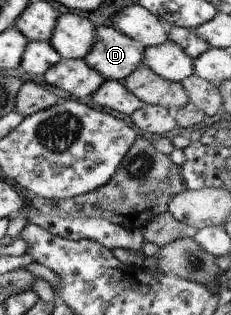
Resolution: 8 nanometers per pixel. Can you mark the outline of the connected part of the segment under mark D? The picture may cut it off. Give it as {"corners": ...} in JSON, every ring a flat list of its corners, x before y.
{"corners":[[98,26,94,45,83,60,104,79,122,82,142,65,145,49,114,26]]}

